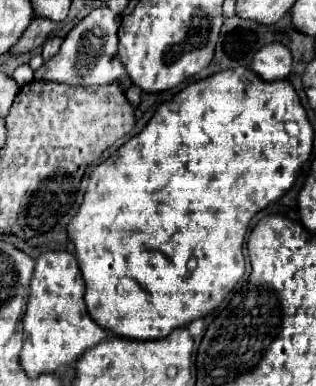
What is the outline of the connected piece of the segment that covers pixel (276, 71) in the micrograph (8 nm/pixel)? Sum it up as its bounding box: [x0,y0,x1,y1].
[252,43,292,81]

